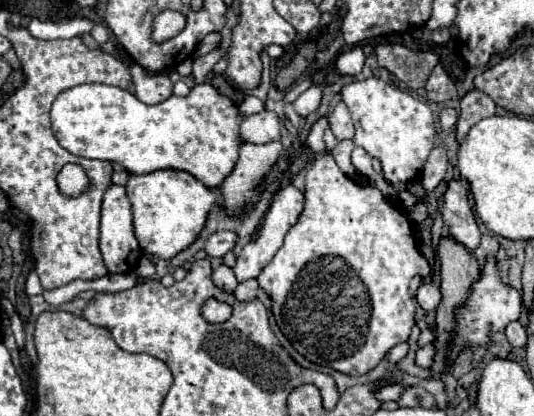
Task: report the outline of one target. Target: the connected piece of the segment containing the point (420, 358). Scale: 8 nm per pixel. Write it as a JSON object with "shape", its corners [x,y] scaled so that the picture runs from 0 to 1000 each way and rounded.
{"shape":[[[801,827],[801,832],[794,832],[794,837],[783,841],[779,875],[790,880],[790,885],[805,885],[809,870],[813,870],[813,856],[816,856],[816,832],[813,827]]]}

